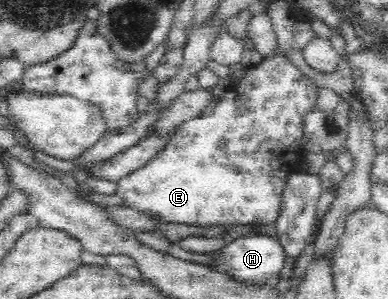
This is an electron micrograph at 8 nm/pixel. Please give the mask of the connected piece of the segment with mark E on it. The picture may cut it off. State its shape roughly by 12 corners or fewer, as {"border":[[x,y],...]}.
{"border":[[286,56],[179,124],[110,201],[274,224],[315,87]]}

